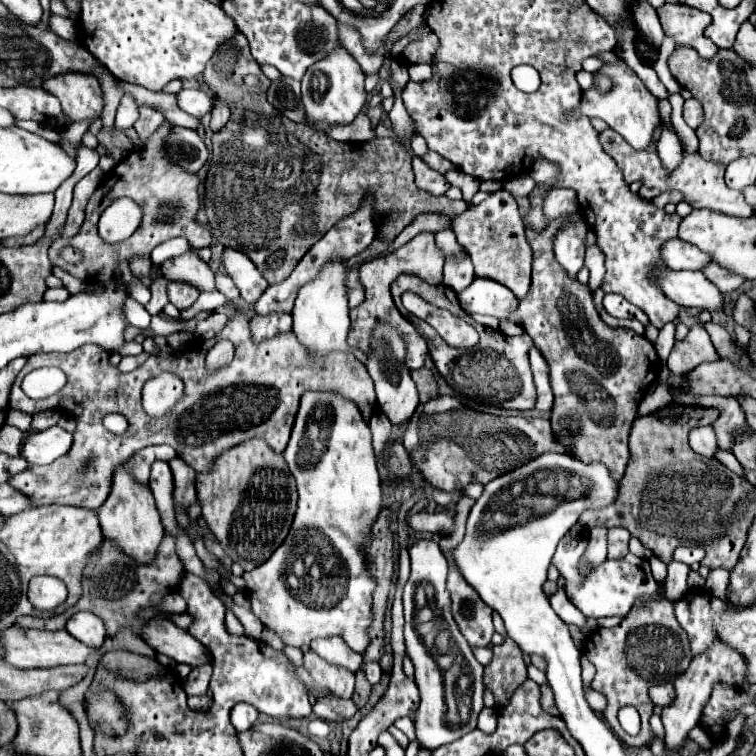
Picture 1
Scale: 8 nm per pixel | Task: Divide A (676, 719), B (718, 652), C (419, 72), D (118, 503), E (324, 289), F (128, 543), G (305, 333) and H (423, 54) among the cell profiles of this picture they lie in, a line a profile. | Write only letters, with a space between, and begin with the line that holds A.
A B
C
D F
E G
H

